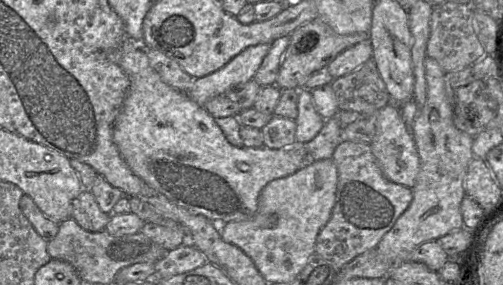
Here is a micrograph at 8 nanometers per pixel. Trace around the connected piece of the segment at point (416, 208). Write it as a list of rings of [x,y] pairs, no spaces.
[[[430,57],[424,61],[427,84],[426,102],[415,117],[412,136],[419,154],[420,170],[409,207],[382,237],[376,249],[395,266],[408,261],[407,256],[419,245],[464,226],[460,204],[464,196],[464,178],[472,153],[473,137],[453,123],[453,101],[446,93],[445,71]]]

